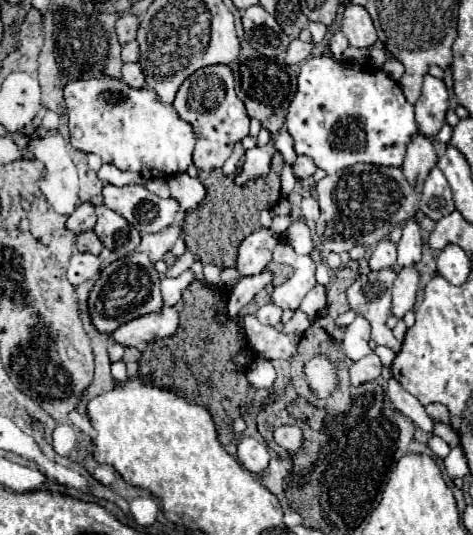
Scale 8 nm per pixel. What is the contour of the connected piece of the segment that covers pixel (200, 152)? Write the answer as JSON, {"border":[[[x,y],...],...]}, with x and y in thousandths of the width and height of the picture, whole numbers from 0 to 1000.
{"border":[[[446,121],[425,125],[408,140],[400,140],[366,189],[374,211],[400,226],[416,249],[416,271],[412,271],[412,312],[429,320],[446,320],[459,312],[471,312],[471,305],[488,293],[493,275],[501,264],[522,256],[526,249],[526,215],[518,207],[514,189],[497,178],[493,140],[480,121]]]}

